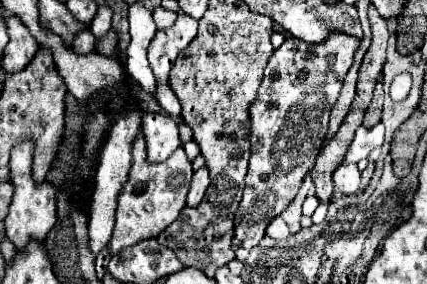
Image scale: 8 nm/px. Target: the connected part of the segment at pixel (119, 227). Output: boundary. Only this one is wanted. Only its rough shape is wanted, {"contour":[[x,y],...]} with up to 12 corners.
{"contour":[[141,123],[118,195],[110,257],[158,237],[192,179],[184,149],[147,161]]}

